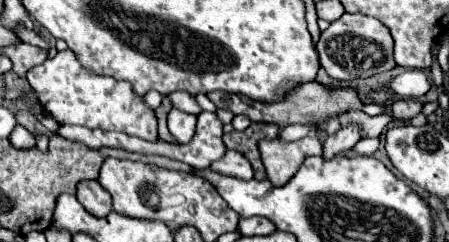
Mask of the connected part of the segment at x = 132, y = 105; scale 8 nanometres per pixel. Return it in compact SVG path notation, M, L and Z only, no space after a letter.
M70 49L66 51L58 51L58 55L54 59L46 59L42 65L32 67L26 73L26 79L32 87L32 91L38 95L38 101L42 105L42 109L52 115L56 119L58 125L82 125L88 129L102 129L102 131L120 131L126 135L134 135L146 141L156 141L158 139L158 129L156 129L156 115L154 111L132 91L128 81L116 81L112 77L104 77L104 75L96 75L86 71L80 63L76 53L72 53Z

